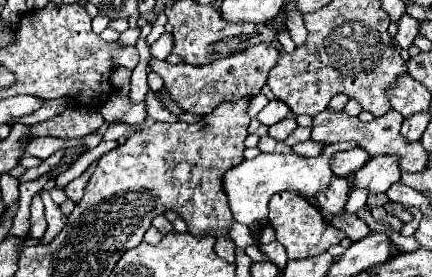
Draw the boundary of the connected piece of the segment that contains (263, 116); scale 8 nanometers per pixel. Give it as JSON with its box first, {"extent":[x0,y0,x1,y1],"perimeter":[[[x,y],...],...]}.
{"extent":[258,101,292,125],"perimeter":[[[270,101],[260,113],[258,113],[258,121],[262,123],[262,125],[274,125],[274,123],[278,123],[280,119],[284,119],[284,117],[288,117],[288,115],[292,115],[292,111],[288,109],[288,105],[284,105],[282,101]]]}

